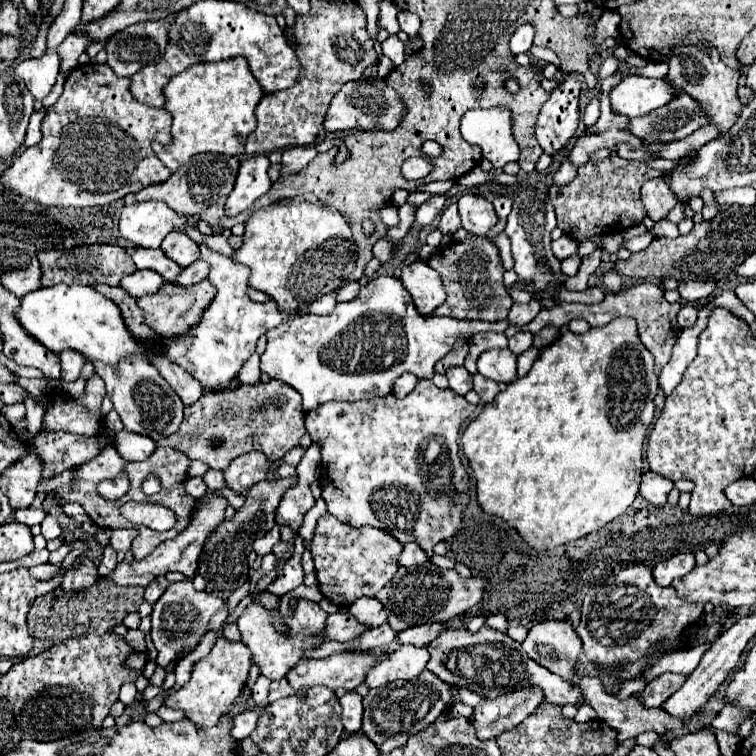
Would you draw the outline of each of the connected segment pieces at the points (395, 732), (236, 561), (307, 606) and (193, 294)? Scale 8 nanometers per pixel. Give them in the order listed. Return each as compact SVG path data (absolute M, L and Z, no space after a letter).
M424 670L414 680L398 680L388 686L370 688L370 692L364 696L362 732L378 746L380 752L392 752L394 748L402 746L412 734L416 736L426 726L430 726L444 712L444 708L448 708L456 702L476 706L480 700L478 694L470 692L468 688L458 688L458 692L452 694L448 684L444 684L432 672Z
M296 476L284 478L284 480L272 480L272 482L262 480L262 482L254 484L246 492L244 506L240 510L236 510L232 520L224 520L208 536L208 540L204 542L200 560L198 560L198 570L196 570L196 574L206 580L206 592L208 594L218 596L222 600L228 600L228 596L248 580L248 572L250 572L248 554L252 552L252 544L256 538L262 538L266 532L272 530L278 502L280 502L282 494L292 484L296 484Z
M300 598L298 604L294 606L294 616L292 618L282 618L288 626L290 626L290 636L282 636L280 632L274 630L274 626L270 624L270 616L268 610L262 608L260 604L252 602L244 608L244 612L238 616L238 628L242 634L242 642L244 646L250 648L254 662L260 666L262 676L270 678L270 680L280 680L286 676L286 672L298 664L298 660L302 658L302 652L318 648L320 644L324 644L322 638L322 630L326 624L326 612L318 606L318 602L312 600L304 600Z
M202 280L196 286L174 286L174 284L162 284L162 288L156 294L142 296L138 300L138 306L144 310L146 324L162 338L180 338L186 336L192 328L200 324L200 318L204 314L204 308L212 304L216 296L216 288L210 284L210 280Z

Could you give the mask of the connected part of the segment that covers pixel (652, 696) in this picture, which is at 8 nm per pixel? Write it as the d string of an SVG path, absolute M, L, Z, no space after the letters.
M662 674L656 680L652 680L646 688L644 688L644 706L646 708L660 708L682 684L684 684L686 676L682 674Z

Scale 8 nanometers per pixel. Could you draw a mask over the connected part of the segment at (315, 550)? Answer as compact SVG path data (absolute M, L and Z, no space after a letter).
M324 514L318 518L314 528L310 552L316 564L320 592L336 606L346 608L362 596L374 596L392 580L398 570L398 554L402 552L402 544L378 528L362 526L352 530L332 514Z

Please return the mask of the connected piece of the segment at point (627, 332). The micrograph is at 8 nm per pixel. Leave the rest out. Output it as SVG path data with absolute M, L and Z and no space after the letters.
M616 318L600 328L590 328L586 334L574 334L566 332L562 334L554 344L542 350L540 358L534 362L530 372L524 378L514 380L504 390L498 392L498 396L484 406L480 416L468 424L468 428L462 434L462 450L464 456L470 462L470 468L476 478L476 498L480 508L486 514L498 516L504 522L508 522L522 540L534 548L534 550L552 550L560 544L568 544L572 540L578 540L590 532L600 530L634 502L640 488L640 476L642 476L642 446L644 438L648 436L648 428L654 422L654 398L658 394L658 378L654 374L654 360L652 354L644 348L636 334L636 320L630 318Z

